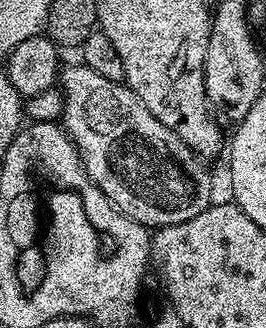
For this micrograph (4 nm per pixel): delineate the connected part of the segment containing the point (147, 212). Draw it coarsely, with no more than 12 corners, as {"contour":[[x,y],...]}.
{"contour":[[62,69],[87,176],[148,229],[211,207],[206,163],[126,83]]}

